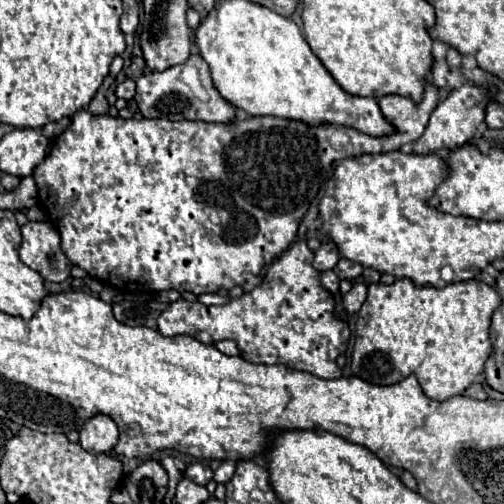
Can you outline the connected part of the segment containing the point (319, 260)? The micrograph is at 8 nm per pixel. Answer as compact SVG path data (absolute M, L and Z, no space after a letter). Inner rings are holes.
M327 240L327 242L323 242L321 248L315 252L313 266L315 266L317 270L321 270L321 272L325 272L325 270L333 270L335 264L337 264L337 260L339 260L339 256L341 256L341 254L339 254L337 244L331 242L331 240Z

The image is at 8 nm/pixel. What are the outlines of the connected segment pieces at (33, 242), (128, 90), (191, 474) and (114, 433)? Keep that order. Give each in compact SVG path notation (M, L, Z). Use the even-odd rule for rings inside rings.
M27 222L23 228L19 258L49 282L69 278L71 262L59 246L59 232L49 222Z
M123 80L119 86L117 86L117 90L115 90L115 94L117 94L117 98L125 98L125 100L131 100L133 96L135 96L135 82L133 80Z
M193 462L193 464L189 464L189 466L185 468L185 476L187 476L189 480L193 480L195 484L205 486L205 484L211 480L213 472L211 472L211 468L207 468L207 466L199 464L199 462Z
M103 414L87 420L79 432L79 444L83 446L83 450L91 454L111 452L117 444L117 438L119 438L119 430L115 422Z

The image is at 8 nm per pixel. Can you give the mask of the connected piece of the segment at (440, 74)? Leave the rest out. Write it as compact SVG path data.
M437 60L433 64L433 70L431 70L431 82L443 90L447 88L447 74L449 74L449 68L447 68L447 62L445 60Z

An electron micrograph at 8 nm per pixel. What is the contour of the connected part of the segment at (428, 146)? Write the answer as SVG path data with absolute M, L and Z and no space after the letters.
M465 84L461 88L451 90L451 94L437 104L433 110L429 124L423 132L423 136L413 144L415 154L431 154L437 150L453 150L455 146L463 146L483 124L485 118L485 108L489 104L489 90L487 88L477 88L475 84Z

